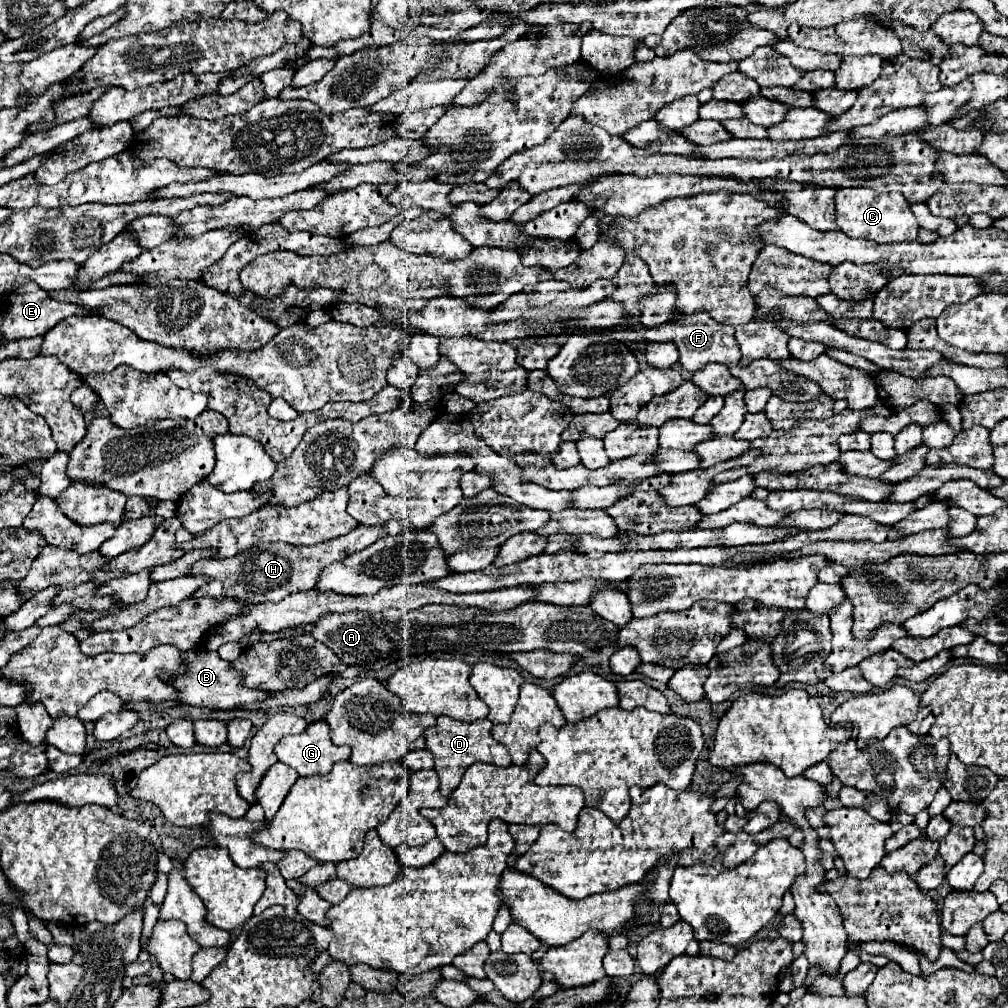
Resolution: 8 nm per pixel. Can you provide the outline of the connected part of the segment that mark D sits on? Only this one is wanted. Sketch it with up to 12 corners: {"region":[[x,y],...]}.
{"region":[[439,716],[427,728],[449,796],[475,762],[511,766],[503,744],[493,740],[487,718],[465,722]]}

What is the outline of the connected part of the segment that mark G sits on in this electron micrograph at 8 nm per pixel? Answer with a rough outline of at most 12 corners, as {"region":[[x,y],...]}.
{"region":[[319,720],[275,748],[299,776],[325,774],[351,748]]}

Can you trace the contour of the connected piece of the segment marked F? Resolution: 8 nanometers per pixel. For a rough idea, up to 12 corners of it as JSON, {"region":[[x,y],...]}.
{"region":[[707,314],[643,330],[643,342],[673,342],[683,370],[737,364],[735,328]]}

